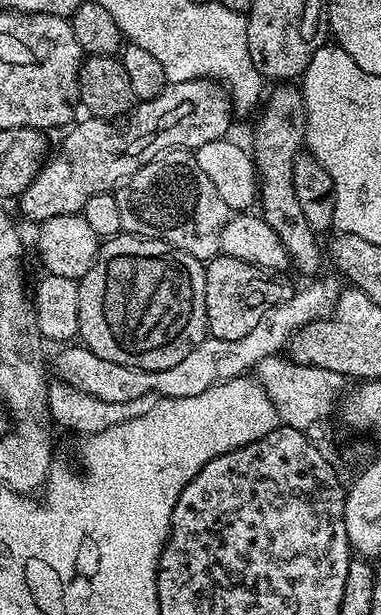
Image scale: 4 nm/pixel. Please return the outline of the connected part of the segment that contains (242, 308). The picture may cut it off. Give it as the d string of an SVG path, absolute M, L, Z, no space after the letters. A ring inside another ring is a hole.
M218 255L214 256L209 261L206 261L205 267L203 269L205 274L205 310L207 311L207 331L212 336L221 338L222 340L236 340L237 338L245 338L245 334L249 334L253 330L253 326L257 326L257 322L261 322L261 318L265 318L265 314L271 308L276 308L278 304L282 304L284 300L291 299L293 295L293 288L290 288L285 281L282 280L282 275L272 274L266 268L258 268L253 266L249 262L241 262L241 258L233 258L232 256Z

